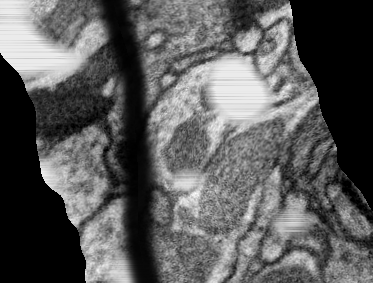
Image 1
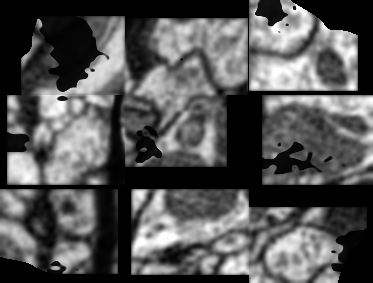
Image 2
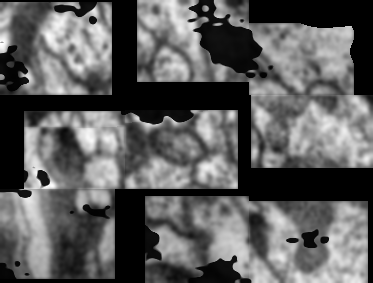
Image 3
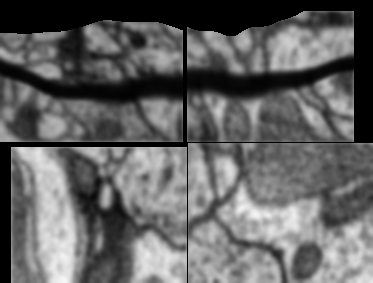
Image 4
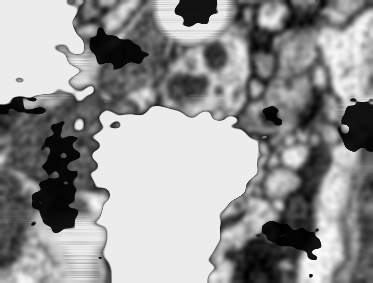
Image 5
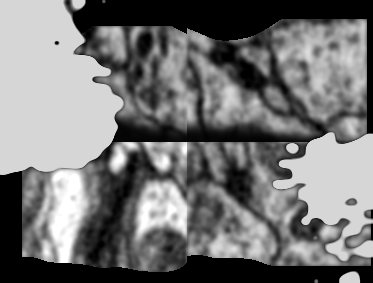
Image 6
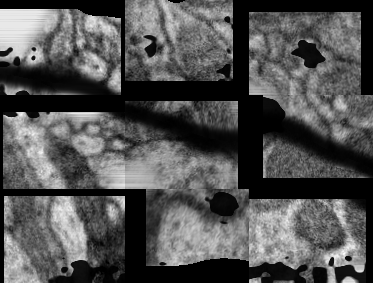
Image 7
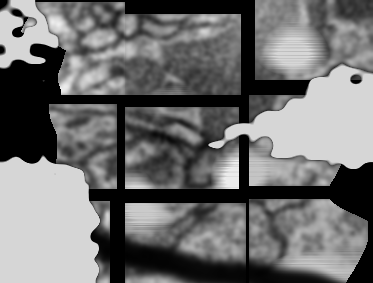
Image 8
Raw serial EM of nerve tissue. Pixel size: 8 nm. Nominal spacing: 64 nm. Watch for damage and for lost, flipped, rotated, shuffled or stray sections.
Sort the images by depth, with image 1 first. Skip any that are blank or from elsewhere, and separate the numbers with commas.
1, 7, 5, 8, 4, 2, 6, 3

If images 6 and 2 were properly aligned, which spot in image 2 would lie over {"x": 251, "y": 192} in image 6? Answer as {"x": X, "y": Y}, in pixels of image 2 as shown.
{"x": 255, "y": 73}

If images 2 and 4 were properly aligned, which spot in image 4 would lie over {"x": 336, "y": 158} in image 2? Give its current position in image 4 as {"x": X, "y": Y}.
{"x": 360, "y": 154}

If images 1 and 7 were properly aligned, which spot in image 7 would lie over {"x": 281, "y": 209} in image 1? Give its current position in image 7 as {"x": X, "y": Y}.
{"x": 260, "y": 60}

